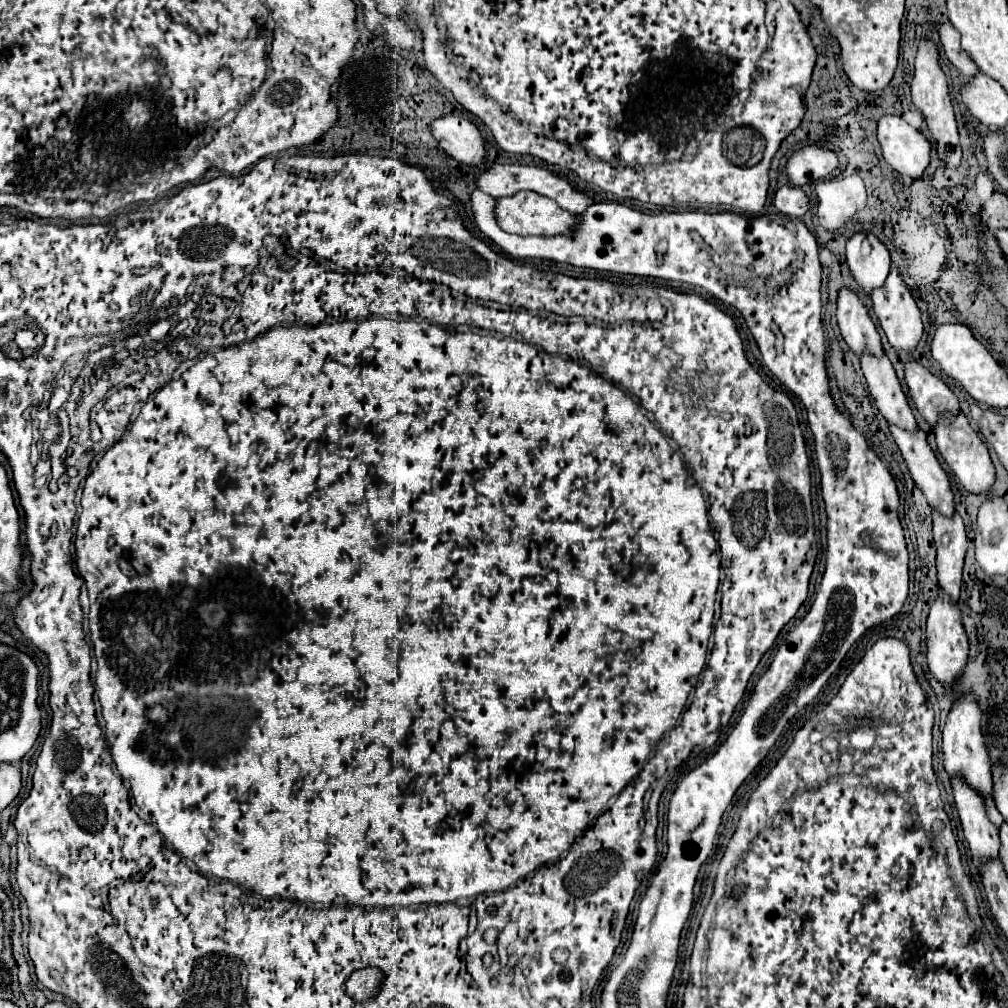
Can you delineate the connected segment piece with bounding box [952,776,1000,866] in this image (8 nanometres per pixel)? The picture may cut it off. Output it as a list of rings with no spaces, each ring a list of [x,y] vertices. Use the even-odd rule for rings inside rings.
[[[956,776],[952,780],[952,790],[964,836],[974,856],[974,864],[980,866],[982,860],[998,856],[998,828],[986,816],[986,798],[982,798],[982,794],[976,792],[964,778]]]

